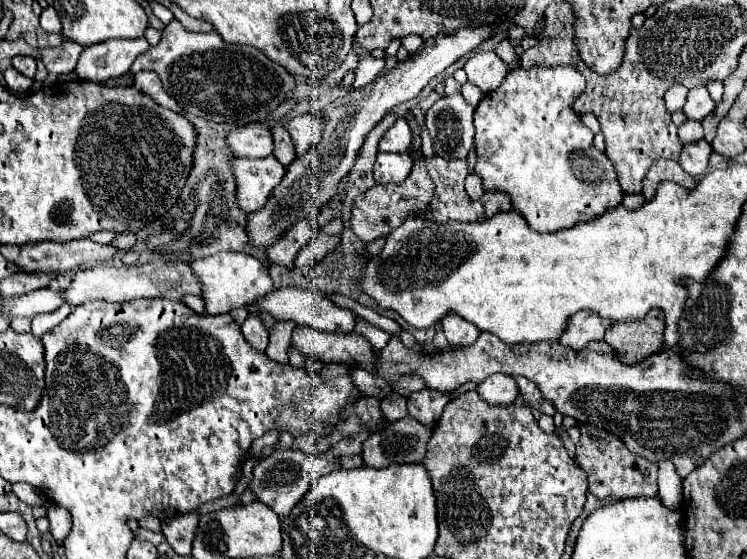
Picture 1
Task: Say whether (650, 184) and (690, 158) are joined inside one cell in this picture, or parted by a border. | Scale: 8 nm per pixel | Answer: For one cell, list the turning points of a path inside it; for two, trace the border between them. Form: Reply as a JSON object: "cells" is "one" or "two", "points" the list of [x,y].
{"cells":"two","points":[[679,161],[679,164],[683,167],[683,170],[685,170],[685,172],[688,172],[689,174],[691,174],[691,176],[697,178]]}

